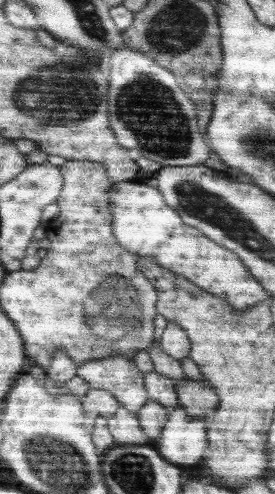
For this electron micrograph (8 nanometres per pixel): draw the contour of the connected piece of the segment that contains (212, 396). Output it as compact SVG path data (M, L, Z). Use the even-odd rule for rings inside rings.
M182 379L175 382L175 390L179 405L185 409L190 417L206 419L214 413L218 405L218 394L215 389L204 380L201 382Z

